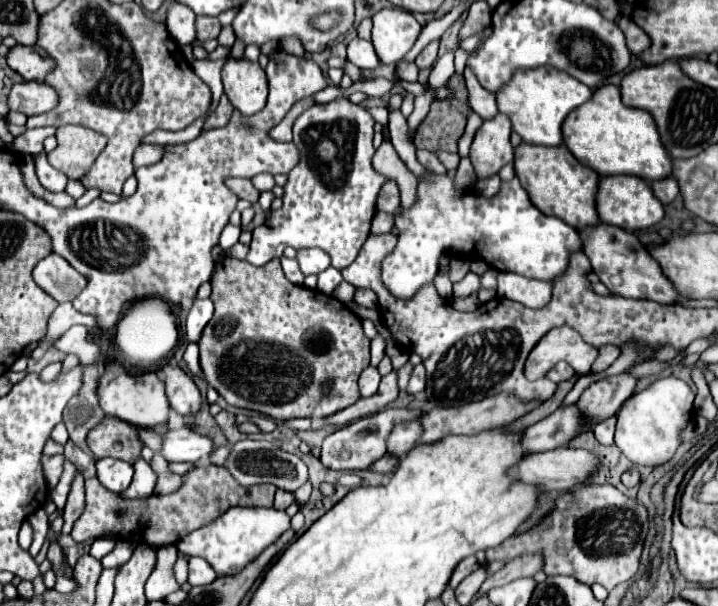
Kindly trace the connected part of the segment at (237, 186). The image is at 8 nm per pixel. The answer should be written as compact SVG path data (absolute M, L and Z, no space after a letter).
M229 178L225 184L227 184L227 188L231 188L239 198L249 200L251 204L255 204L257 198L259 198L259 192L255 192L251 180L245 180L245 178Z

